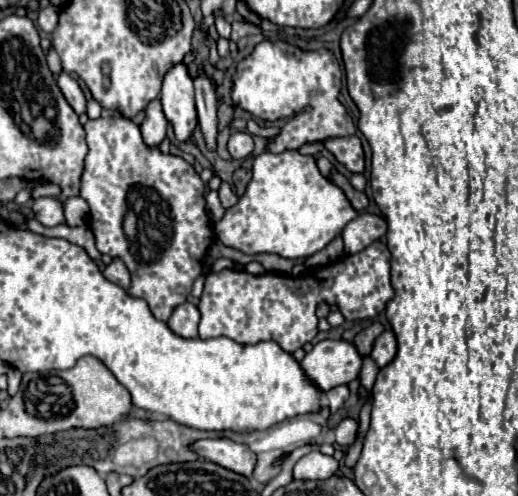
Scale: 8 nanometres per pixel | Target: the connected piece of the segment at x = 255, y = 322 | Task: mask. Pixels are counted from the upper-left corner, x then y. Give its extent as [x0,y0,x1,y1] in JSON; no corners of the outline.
[198,241,394,353]

